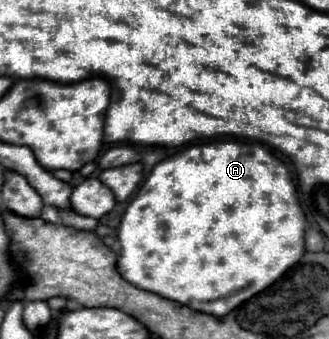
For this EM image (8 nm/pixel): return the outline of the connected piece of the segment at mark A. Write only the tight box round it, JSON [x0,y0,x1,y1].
[117,140,307,316]

